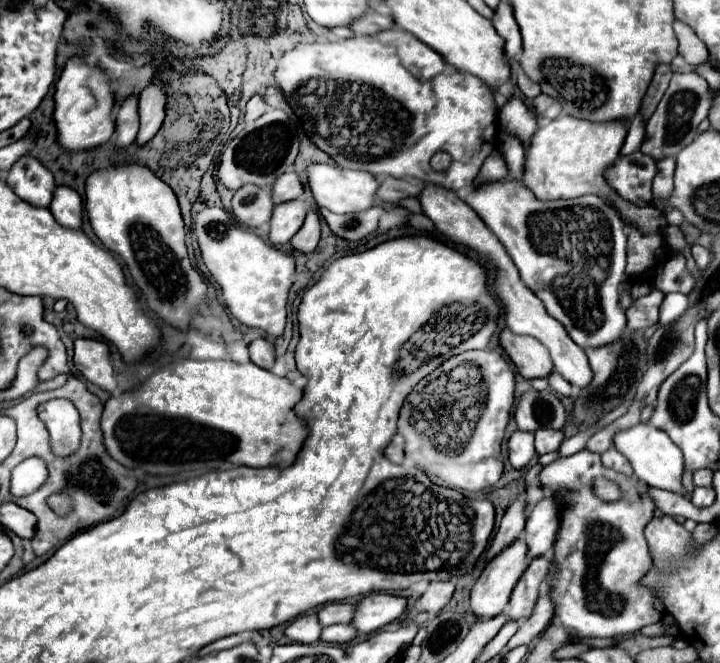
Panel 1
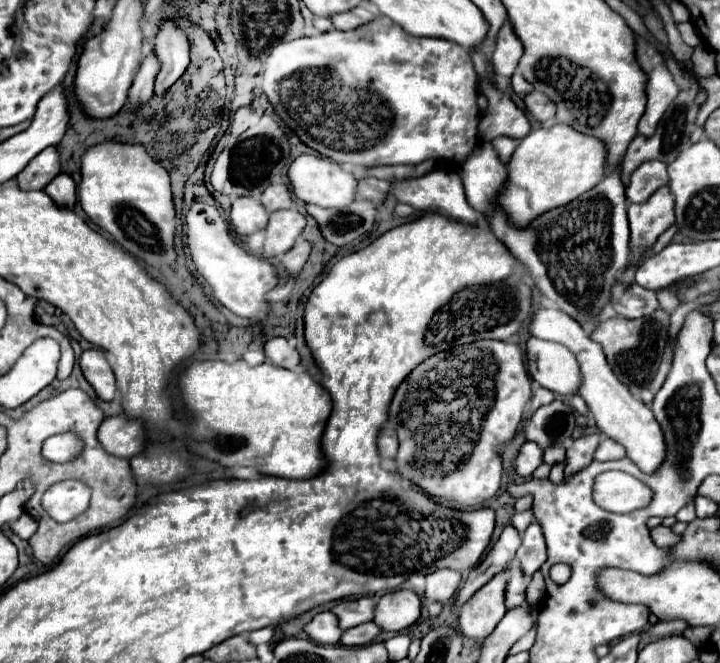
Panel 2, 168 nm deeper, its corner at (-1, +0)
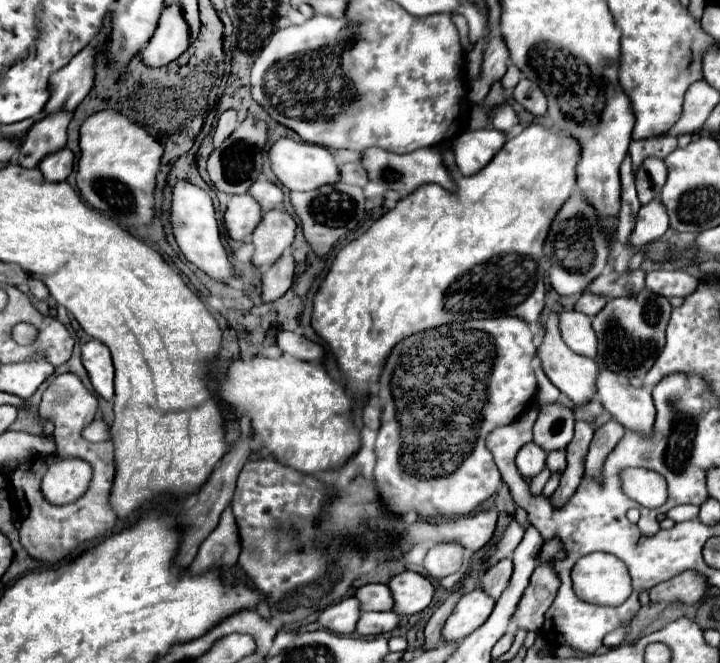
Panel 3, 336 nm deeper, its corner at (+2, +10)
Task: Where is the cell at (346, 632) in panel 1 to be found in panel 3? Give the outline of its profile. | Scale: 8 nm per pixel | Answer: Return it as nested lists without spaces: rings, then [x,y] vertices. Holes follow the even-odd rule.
[[[394,611],[386,613],[362,613],[358,623],[356,623],[356,633],[358,635],[380,635],[388,633],[398,625],[398,615]]]

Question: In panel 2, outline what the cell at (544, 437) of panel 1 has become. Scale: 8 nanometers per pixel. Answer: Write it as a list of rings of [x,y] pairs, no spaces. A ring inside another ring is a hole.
[[[553,445],[545,449],[545,457],[543,461],[547,465],[555,465],[555,463],[563,463],[565,461],[565,447],[563,445]]]

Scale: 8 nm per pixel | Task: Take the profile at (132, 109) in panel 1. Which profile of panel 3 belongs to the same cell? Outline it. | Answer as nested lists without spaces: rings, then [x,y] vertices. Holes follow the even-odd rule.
[[[178,5],[166,7],[160,15],[158,29],[148,45],[142,49],[142,63],[146,67],[162,67],[180,57],[188,47],[188,25]]]

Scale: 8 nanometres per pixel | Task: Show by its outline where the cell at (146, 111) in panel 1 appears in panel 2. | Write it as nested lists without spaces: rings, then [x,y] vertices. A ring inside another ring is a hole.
[[[161,19],[159,21],[159,33],[155,39],[155,53],[161,61],[161,71],[155,81],[155,95],[161,95],[165,89],[169,89],[181,73],[185,73],[189,61],[191,61],[191,41],[187,39],[185,31],[181,31],[175,21]]]

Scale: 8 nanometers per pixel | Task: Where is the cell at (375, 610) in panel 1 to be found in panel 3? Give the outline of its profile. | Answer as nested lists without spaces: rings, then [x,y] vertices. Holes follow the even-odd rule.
[[[404,571],[390,579],[388,583],[394,599],[392,611],[398,615],[414,615],[422,609],[426,609],[432,601],[434,587],[432,583],[414,571]]]

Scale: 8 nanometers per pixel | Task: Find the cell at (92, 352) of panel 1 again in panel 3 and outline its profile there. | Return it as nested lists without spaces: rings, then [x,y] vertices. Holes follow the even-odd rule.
[[[88,341],[86,345],[82,345],[82,363],[90,375],[94,391],[104,399],[112,399],[114,367],[108,347],[100,341]]]

